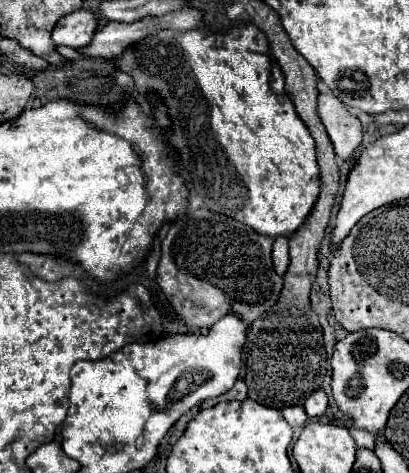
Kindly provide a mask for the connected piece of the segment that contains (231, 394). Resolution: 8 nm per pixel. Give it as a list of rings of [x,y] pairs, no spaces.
[[[238,380],[234,384],[232,390],[228,390],[226,394],[222,396],[216,396],[216,398],[210,398],[210,400],[204,400],[202,402],[202,408],[208,408],[208,406],[216,406],[220,402],[228,402],[228,400],[246,400],[246,384],[242,380]]]

